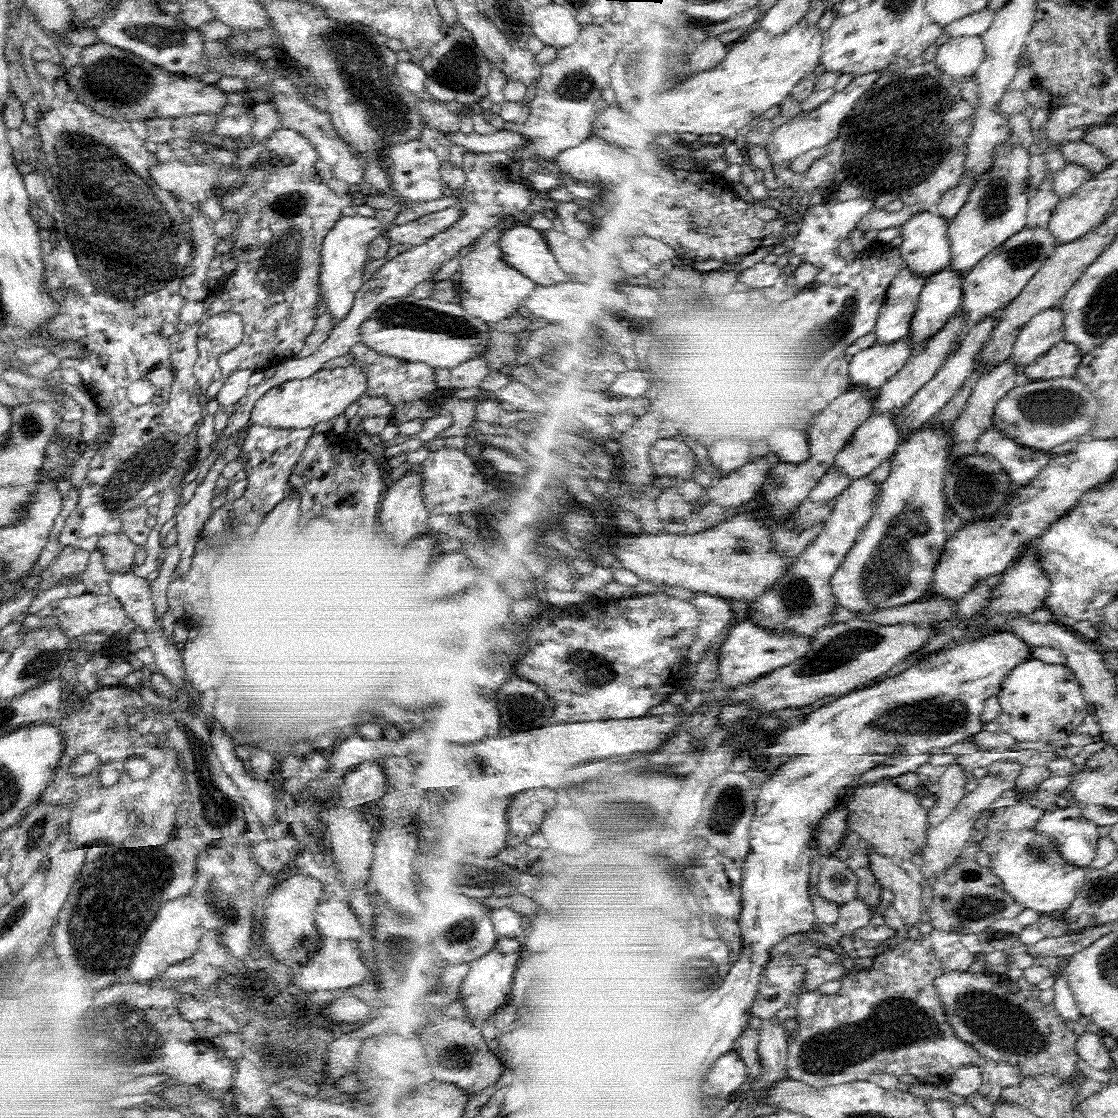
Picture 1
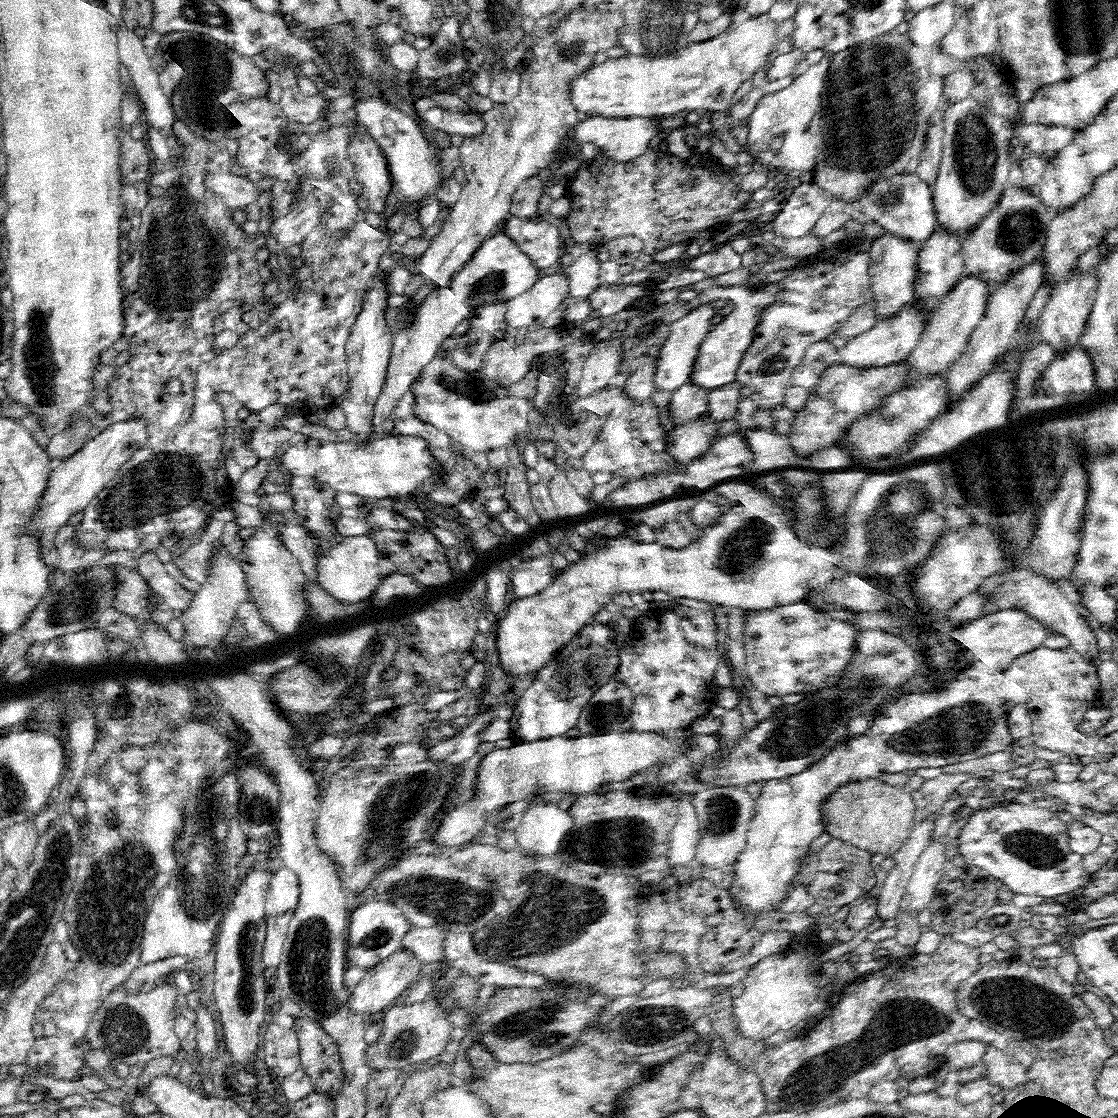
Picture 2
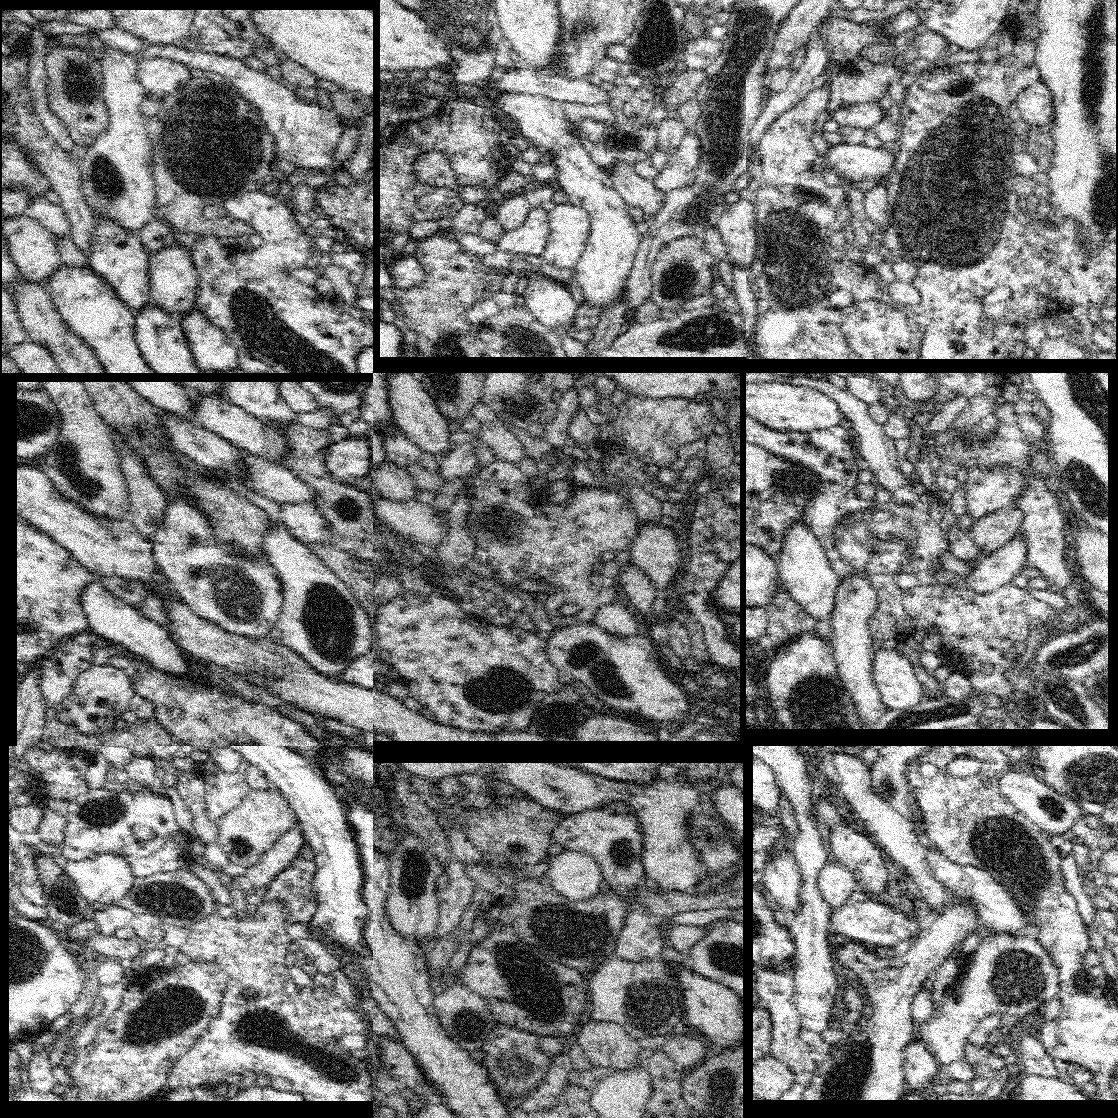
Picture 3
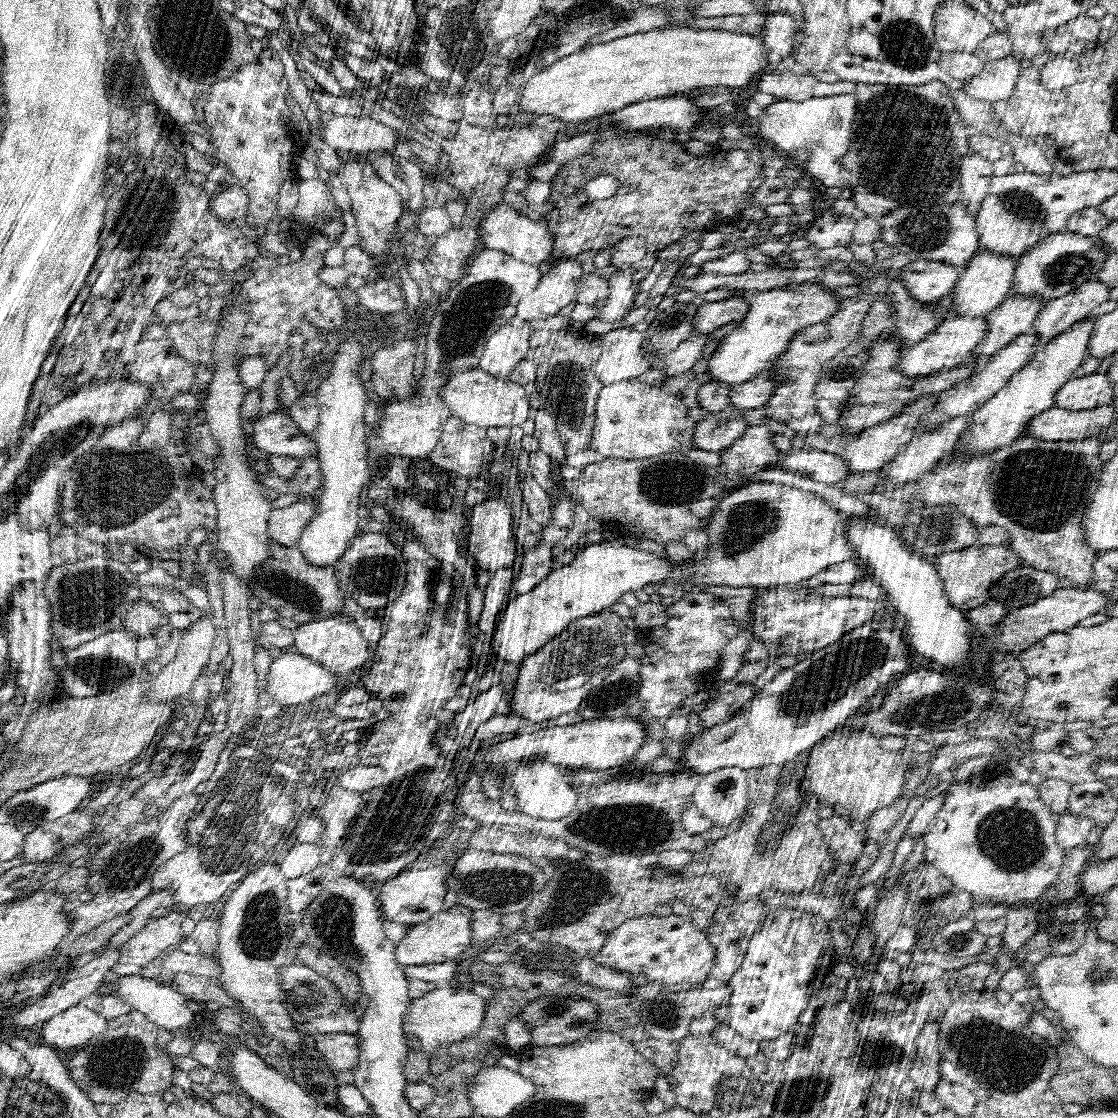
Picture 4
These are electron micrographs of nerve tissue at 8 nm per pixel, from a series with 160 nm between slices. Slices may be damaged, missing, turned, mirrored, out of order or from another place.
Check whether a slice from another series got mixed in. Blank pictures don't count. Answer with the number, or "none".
none

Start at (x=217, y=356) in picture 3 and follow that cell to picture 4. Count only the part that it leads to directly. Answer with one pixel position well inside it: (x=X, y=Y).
(x=928, y=281)

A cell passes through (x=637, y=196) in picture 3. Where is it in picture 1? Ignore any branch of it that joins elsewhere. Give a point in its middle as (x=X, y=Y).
(x=408, y=237)

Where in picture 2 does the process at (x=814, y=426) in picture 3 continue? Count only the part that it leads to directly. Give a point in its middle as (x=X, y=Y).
(x=388, y=466)

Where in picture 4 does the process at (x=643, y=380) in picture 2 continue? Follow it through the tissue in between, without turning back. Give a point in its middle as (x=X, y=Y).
(x=682, y=360)

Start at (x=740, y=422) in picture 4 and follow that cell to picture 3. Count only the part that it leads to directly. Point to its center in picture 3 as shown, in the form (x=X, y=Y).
(x=393, y=484)

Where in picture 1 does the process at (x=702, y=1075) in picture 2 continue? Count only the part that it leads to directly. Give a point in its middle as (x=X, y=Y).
(x=748, y=1045)

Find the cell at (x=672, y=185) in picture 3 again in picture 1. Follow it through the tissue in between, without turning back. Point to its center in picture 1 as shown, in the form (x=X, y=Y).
(x=413, y=162)

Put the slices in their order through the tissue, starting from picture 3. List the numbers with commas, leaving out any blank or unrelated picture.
3, 1, 2, 4

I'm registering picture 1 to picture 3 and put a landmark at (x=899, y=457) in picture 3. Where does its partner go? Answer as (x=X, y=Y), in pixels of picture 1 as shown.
(x=200, y=470)

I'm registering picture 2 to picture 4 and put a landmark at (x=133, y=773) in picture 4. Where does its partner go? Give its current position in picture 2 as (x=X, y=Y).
(x=90, y=739)

